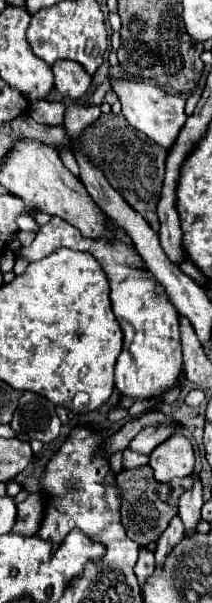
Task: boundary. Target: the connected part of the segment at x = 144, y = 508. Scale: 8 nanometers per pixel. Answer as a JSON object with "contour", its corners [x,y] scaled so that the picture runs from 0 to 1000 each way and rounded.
{"contour":[[[698,771],[651,778],[575,778],[547,788],[547,808],[575,824],[575,867],[594,874],[594,884],[623,897],[651,904],[689,904],[717,897],[745,897],[755,884],[792,874],[811,857],[840,854],[840,831],[868,818],[868,808],[849,798],[755,801],[726,794],[717,778]]]}

